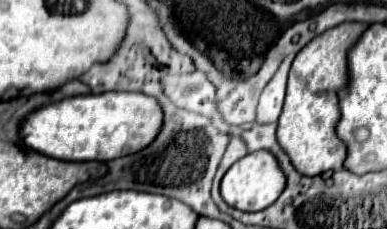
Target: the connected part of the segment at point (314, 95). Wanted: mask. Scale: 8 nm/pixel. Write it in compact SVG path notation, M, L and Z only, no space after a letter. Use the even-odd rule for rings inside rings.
M343 22L333 26L301 48L291 64L285 106L277 124L277 140L303 176L319 176L327 170L339 170L347 158L347 146L335 134L341 116L337 94L349 82L347 54L365 30L365 22Z

